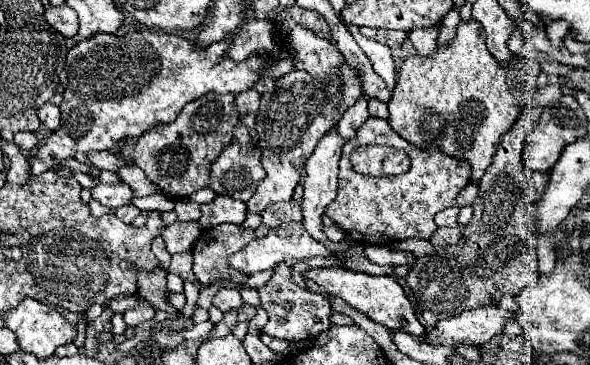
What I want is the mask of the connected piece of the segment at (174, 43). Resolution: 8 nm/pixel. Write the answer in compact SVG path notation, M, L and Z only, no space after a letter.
M161 31L99 35L97 39L81 41L69 49L59 75L65 87L61 127L39 147L37 159L31 159L31 175L41 175L61 161L75 157L75 153L107 151L123 139L145 133L155 123L169 123L177 119L189 101L209 91L235 95L249 91L269 57L251 55L247 61L235 63L223 57L227 49L229 39L201 49L179 33Z

